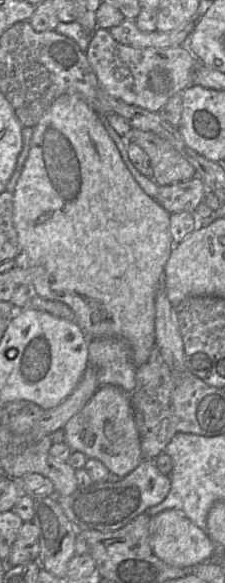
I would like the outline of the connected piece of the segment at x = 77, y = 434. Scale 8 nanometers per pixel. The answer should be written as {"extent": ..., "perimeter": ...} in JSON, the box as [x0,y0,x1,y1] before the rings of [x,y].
{"extent":[63,386,144,478],"perimeter":[[[100,386],[83,409],[70,418],[63,429],[64,442],[72,451],[80,451],[88,458],[98,459],[120,478],[124,478],[144,460],[131,394],[118,386]]]}

